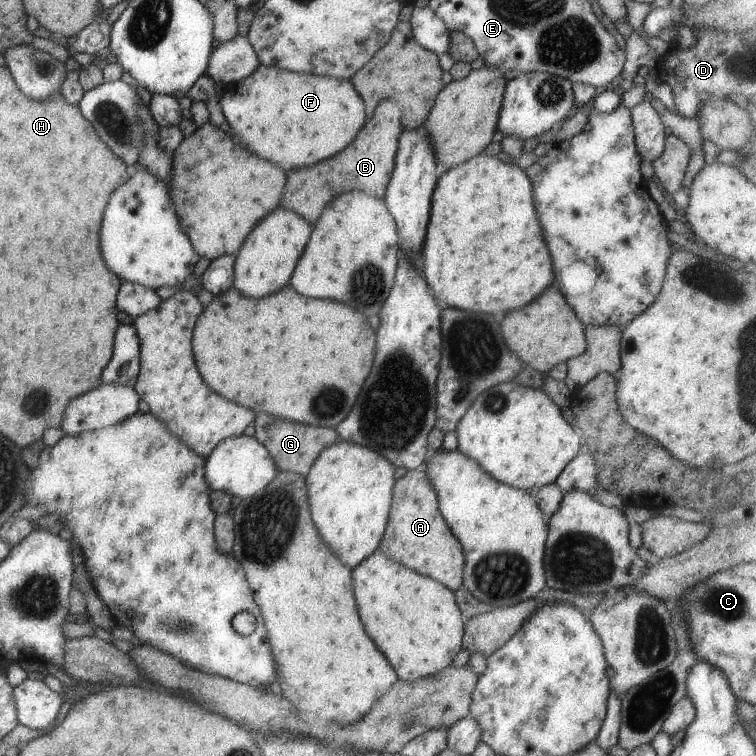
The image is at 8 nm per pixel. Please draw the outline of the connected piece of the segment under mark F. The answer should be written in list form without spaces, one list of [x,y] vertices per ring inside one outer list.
[[[257,65],[253,72],[236,83],[229,83],[218,104],[229,128],[235,136],[239,136],[241,144],[251,153],[259,154],[271,162],[281,164],[281,168],[291,166],[309,166],[317,160],[337,154],[343,146],[347,146],[366,119],[364,102],[357,94],[349,80],[335,80],[329,76],[313,76],[313,74],[295,74],[281,72],[277,68],[265,68]]]

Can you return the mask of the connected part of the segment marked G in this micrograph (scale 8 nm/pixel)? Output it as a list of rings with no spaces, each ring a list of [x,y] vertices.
[[[267,414],[255,416],[255,437],[269,453],[278,471],[294,472],[302,477],[309,472],[316,456],[330,444],[336,443],[339,436],[334,428],[314,427],[311,425],[295,424],[287,420],[279,420]]]

